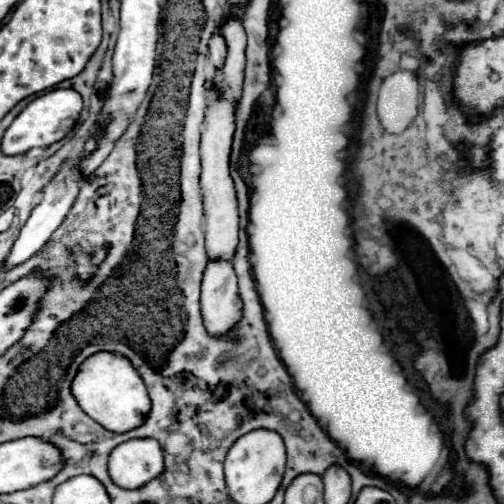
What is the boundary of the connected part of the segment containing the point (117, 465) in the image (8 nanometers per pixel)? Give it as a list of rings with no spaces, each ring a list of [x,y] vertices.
[[[131,439],[109,455],[109,475],[123,489],[137,489],[163,471],[163,449],[157,439]]]

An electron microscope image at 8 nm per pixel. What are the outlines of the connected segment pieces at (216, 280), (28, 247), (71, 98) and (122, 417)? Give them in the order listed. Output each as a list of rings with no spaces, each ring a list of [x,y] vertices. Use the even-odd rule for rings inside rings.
[[[207,261],[201,281],[201,311],[211,335],[225,335],[241,317],[241,299],[237,295],[237,277],[231,261]]]
[[[71,157],[67,161],[63,161],[61,169],[57,171],[57,175],[49,181],[49,185],[45,187],[45,193],[41,193],[41,201],[35,205],[35,209],[31,211],[31,217],[27,219],[27,223],[23,225],[21,229],[21,235],[19,239],[15,241],[9,257],[7,257],[7,263],[5,263],[5,269],[11,269],[23,261],[27,261],[29,257],[33,257],[37,251],[43,249],[43,245],[49,241],[51,233],[63,223],[63,219],[67,217],[71,205],[75,203],[75,197],[79,195],[81,191],[81,183],[79,181],[79,173],[75,173],[75,169],[71,169]]]
[[[53,89],[45,95],[35,97],[11,123],[11,127],[3,135],[3,153],[7,155],[21,155],[33,147],[47,147],[55,141],[61,141],[65,135],[71,133],[75,121],[83,111],[83,97],[75,89]]]
[[[97,351],[89,355],[77,369],[77,375],[71,383],[71,393],[91,419],[115,433],[125,433],[133,427],[139,427],[151,409],[151,401],[139,371],[131,365],[131,361],[127,361],[127,357],[119,353]]]

